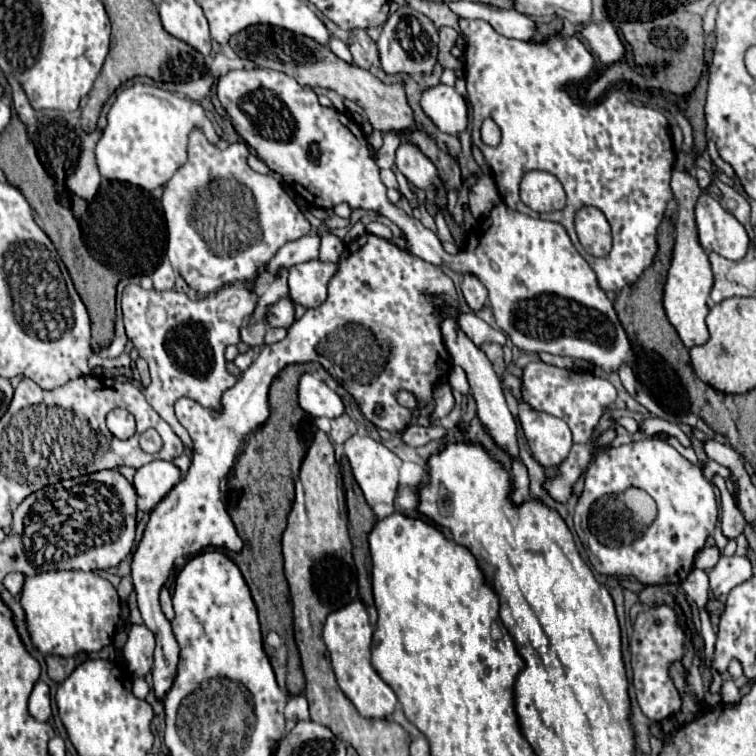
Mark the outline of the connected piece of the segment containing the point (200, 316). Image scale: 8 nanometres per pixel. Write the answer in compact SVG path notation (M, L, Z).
M137 284L125 286L121 306L127 338L149 364L151 372L151 384L145 388L145 398L177 436L181 436L181 428L175 428L173 404L179 398L191 398L205 408L221 410L223 392L237 382L237 378L225 368L227 360L223 352L229 344L237 344L241 340L239 328L243 320L253 314L255 304L257 296L247 284L225 286L197 302L175 290L157 292L153 288L143 290Z

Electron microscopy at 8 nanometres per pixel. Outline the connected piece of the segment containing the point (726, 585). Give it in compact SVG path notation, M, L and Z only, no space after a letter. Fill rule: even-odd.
M721 556L719 562L707 574L711 592L715 596L725 596L735 586L751 578L751 562L747 560L747 556Z

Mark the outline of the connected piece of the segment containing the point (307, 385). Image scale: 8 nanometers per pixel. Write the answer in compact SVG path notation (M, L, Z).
M311 374L299 378L299 406L311 416L337 418L345 412L341 398L323 380Z

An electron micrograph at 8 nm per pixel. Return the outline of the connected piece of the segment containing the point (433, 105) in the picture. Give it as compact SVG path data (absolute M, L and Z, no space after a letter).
M437 84L425 90L421 108L427 118L445 134L459 134L467 128L467 104L451 86Z

